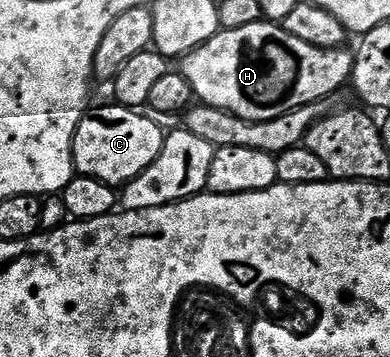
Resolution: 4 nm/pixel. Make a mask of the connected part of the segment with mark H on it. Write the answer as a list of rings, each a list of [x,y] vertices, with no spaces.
[[[262,21],[255,25],[246,25],[243,29],[222,29],[218,31],[215,37],[211,37],[211,41],[207,41],[199,49],[192,51],[190,55],[182,55],[179,60],[179,74],[188,81],[193,87],[194,92],[209,91],[208,106],[215,109],[223,109],[227,113],[231,113],[240,119],[247,121],[271,121],[275,117],[283,117],[283,113],[291,113],[300,107],[306,107],[312,103],[320,103],[328,100],[328,95],[333,95],[341,86],[348,84],[353,77],[353,61],[355,55],[352,50],[336,47],[335,49],[319,49],[315,45],[307,45],[307,41],[299,41],[299,37],[295,37],[286,27],[279,23],[270,23]]]

